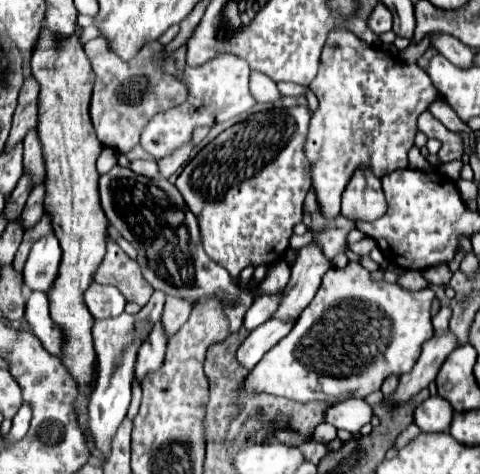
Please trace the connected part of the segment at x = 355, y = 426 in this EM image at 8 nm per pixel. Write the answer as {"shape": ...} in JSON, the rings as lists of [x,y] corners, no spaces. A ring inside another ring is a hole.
{"shape":[[[345,400],[327,408],[325,422],[347,432],[359,432],[361,426],[371,422],[371,416],[373,410],[365,400]]]}

